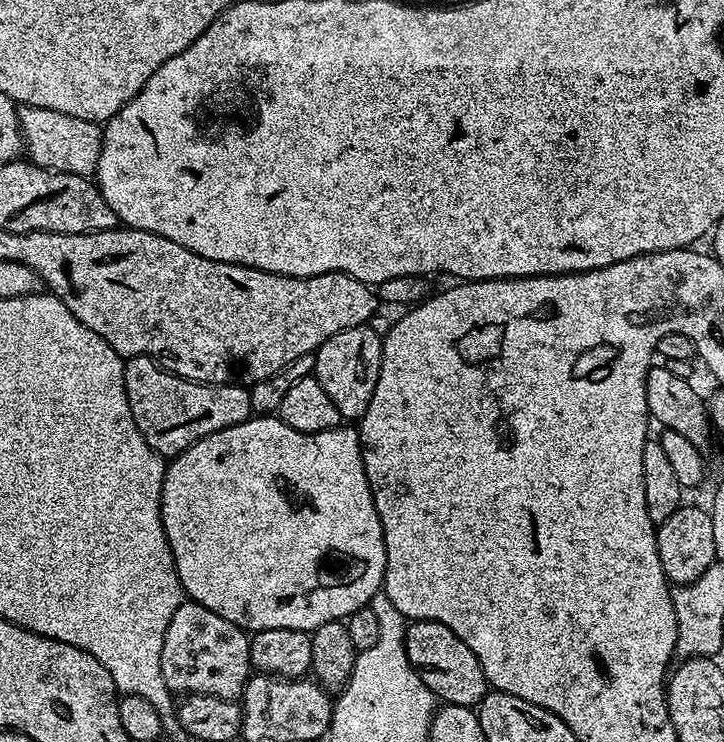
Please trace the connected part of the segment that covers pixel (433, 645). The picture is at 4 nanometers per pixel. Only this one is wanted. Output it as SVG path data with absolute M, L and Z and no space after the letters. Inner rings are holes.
M413 620L404 629L404 645L418 678L426 682L437 701L472 708L490 691L486 674L482 674L482 666L474 658L474 650L450 626L433 620Z

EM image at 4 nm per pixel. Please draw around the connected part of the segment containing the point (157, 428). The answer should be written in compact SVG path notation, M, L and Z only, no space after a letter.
M133 356L124 365L126 398L142 438L159 456L171 458L194 442L253 415L248 388L238 384L199 384L165 370L153 357Z

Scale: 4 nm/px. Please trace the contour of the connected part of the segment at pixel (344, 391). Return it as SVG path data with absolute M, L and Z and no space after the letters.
M361 326L342 330L334 334L315 351L316 380L326 390L330 402L338 406L338 414L345 421L358 422L366 414L370 406L370 398L374 398L374 386L378 386L380 367L384 361L384 345L381 333L375 332L372 326Z

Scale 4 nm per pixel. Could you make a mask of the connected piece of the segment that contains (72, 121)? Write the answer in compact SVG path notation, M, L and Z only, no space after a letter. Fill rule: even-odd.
M24 106L19 109L19 114L26 156L31 163L37 164L39 168L73 172L79 176L91 177L95 173L104 141L104 130L99 123L42 107Z

